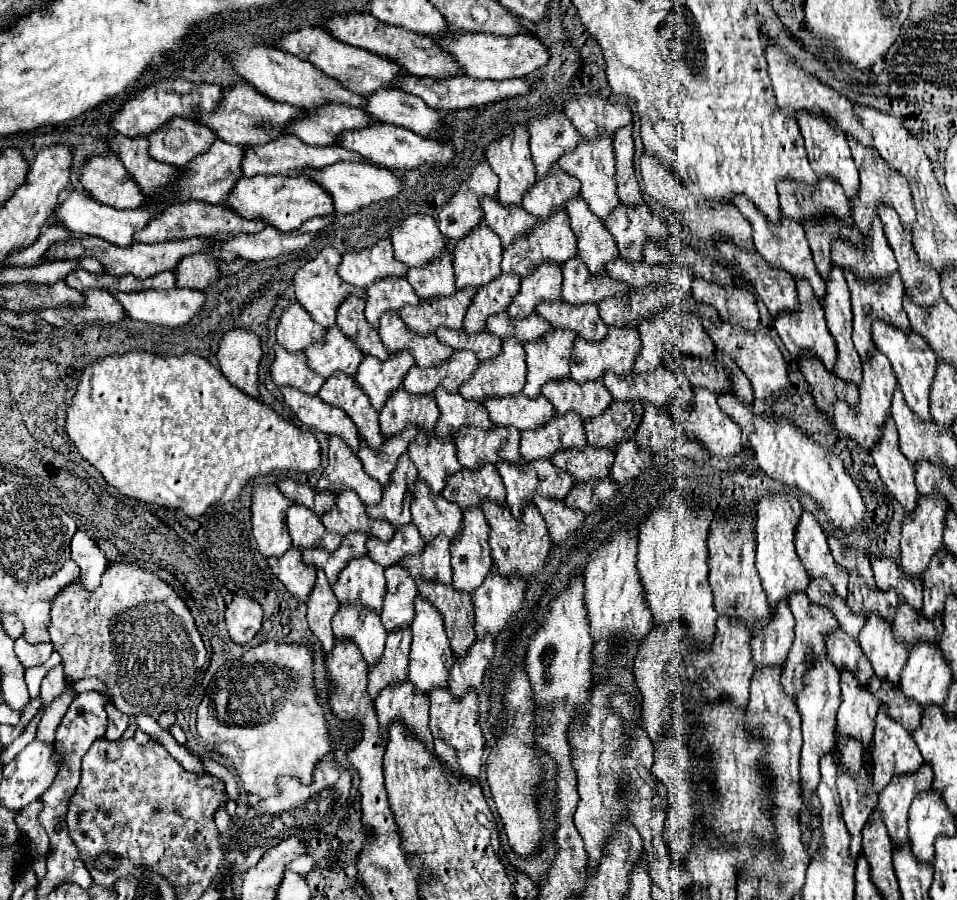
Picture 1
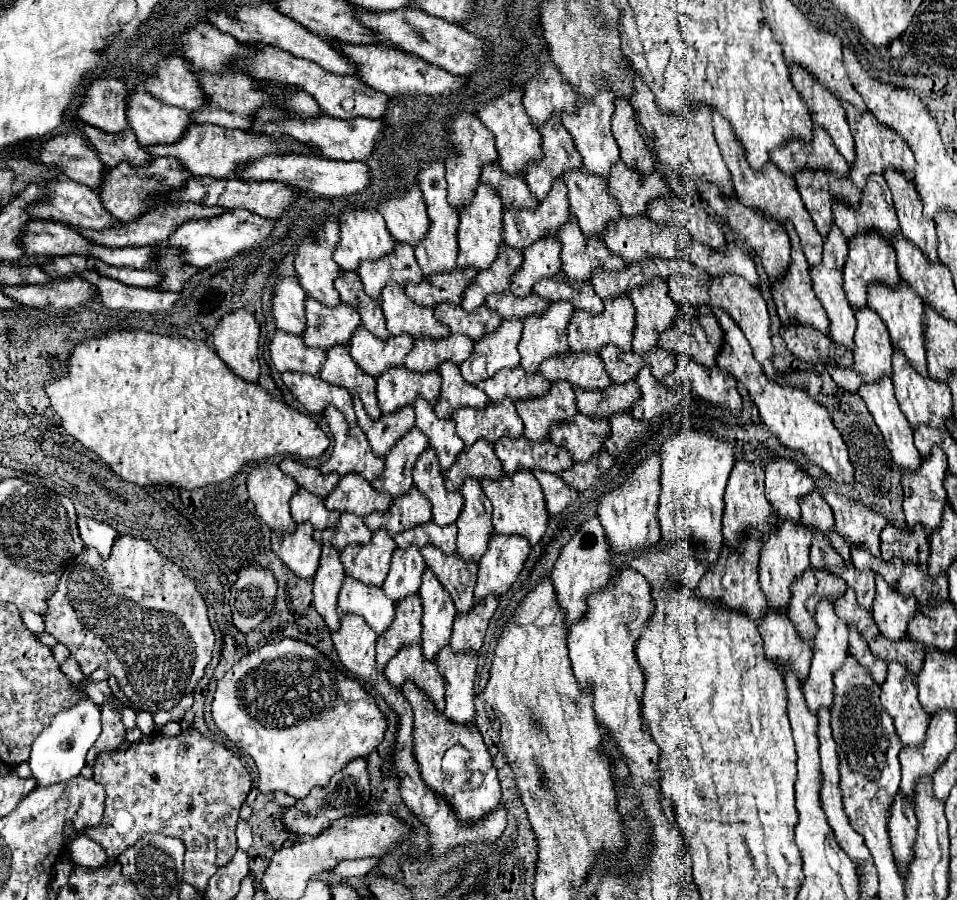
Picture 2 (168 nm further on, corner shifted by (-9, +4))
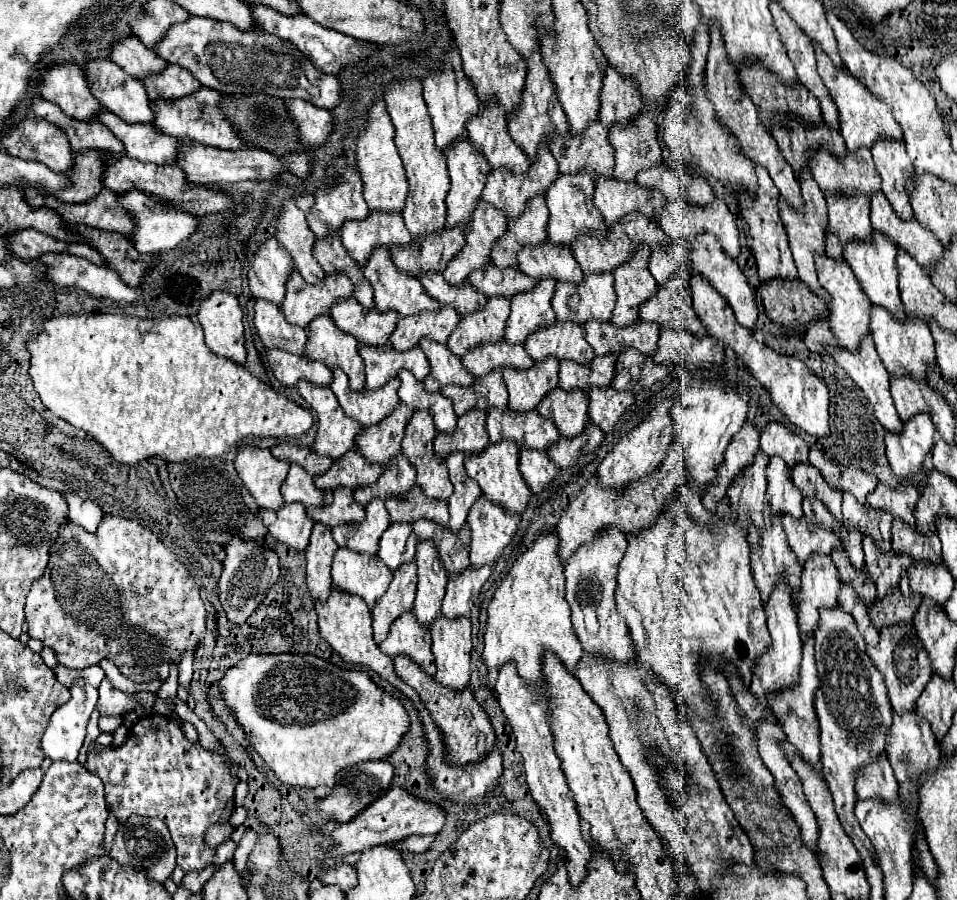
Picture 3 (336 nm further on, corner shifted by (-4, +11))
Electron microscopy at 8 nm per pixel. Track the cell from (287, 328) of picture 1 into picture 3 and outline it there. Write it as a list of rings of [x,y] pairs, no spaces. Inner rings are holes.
[[[276,238],[266,240],[256,252],[252,268],[248,272],[252,296],[256,300],[268,300],[276,306],[282,306],[292,268],[294,260],[276,242]]]

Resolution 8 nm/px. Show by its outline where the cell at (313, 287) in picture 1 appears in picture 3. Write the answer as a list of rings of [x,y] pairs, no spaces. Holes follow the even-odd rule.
[[[310,194],[298,200],[286,200],[282,204],[282,216],[276,226],[276,238],[294,258],[294,266],[302,274],[302,278],[310,284],[320,284],[326,274],[314,258],[316,236],[306,224],[306,214],[310,212],[310,206],[314,206],[314,196]]]

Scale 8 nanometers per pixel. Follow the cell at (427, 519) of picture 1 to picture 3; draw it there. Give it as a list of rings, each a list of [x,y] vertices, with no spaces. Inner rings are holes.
[[[414,412],[406,426],[406,436],[402,440],[402,452],[408,462],[416,468],[416,482],[424,496],[430,500],[448,502],[452,496],[452,484],[448,478],[446,464],[436,458],[432,442],[436,438],[430,412]]]

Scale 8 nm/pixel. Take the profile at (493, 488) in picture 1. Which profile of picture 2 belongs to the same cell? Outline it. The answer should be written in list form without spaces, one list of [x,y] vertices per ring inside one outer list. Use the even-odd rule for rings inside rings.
[[[479,439],[465,451],[461,451],[457,455],[457,461],[441,475],[445,485],[451,487],[451,491],[455,491],[461,487],[465,477],[475,477],[475,479],[497,477],[499,479],[499,475],[503,475],[503,467],[497,455],[493,453],[493,443],[487,439]]]

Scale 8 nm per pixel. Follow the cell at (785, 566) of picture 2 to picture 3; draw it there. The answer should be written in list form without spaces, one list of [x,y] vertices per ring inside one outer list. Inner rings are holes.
[[[772,458],[768,464],[768,506],[770,506],[770,514],[774,516],[784,516],[790,514],[794,518],[800,520],[802,516],[802,496],[798,494],[798,490],[794,490],[792,482],[790,482],[790,474],[786,464],[782,464],[782,460]]]

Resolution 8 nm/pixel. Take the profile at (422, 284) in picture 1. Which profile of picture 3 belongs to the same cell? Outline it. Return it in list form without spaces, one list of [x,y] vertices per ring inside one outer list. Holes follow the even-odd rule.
[[[400,82],[386,88],[386,108],[392,116],[392,124],[396,128],[396,146],[400,158],[404,162],[406,178],[410,184],[410,192],[406,198],[406,208],[402,210],[402,218],[406,228],[410,230],[412,240],[426,238],[436,230],[444,228],[446,222],[446,192],[450,190],[450,178],[446,168],[446,156],[436,148],[434,128],[430,122],[430,114],[426,102],[422,98],[420,82]]]

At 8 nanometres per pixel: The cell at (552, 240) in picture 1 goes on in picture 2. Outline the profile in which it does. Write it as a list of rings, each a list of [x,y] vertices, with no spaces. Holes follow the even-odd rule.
[[[555,179],[547,197],[535,209],[503,205],[503,239],[511,247],[525,249],[543,235],[557,235],[559,227],[569,219],[567,187],[563,179]]]

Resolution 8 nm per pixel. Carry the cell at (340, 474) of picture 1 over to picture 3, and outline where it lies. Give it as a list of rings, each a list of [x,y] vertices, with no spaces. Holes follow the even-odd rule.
[[[302,380],[298,384],[298,392],[316,410],[316,416],[318,416],[318,434],[314,442],[316,454],[338,460],[346,452],[358,448],[356,438],[362,434],[364,428],[362,424],[358,424],[356,420],[350,420],[342,412],[330,388],[316,386]]]

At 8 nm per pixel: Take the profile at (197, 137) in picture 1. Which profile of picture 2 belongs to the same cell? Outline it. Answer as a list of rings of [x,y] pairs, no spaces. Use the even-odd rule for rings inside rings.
[[[133,89],[127,99],[127,123],[137,141],[145,147],[149,143],[175,143],[189,127],[189,113],[167,105],[143,89]]]

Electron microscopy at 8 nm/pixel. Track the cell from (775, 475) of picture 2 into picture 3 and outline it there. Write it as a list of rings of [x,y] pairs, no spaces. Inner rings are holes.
[[[770,422],[768,428],[762,432],[760,450],[768,458],[780,456],[786,462],[788,470],[792,470],[800,462],[808,464],[808,444],[776,422]]]

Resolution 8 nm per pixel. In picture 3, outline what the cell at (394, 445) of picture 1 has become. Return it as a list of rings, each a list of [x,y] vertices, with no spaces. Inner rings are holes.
[[[334,368],[332,372],[334,372],[334,380],[332,380],[330,390],[336,394],[346,416],[358,420],[364,426],[378,424],[380,420],[390,416],[390,412],[394,412],[394,408],[400,402],[400,398],[398,398],[398,378],[392,378],[386,384],[386,388],[352,392],[350,384],[348,384],[348,376],[338,368]]]

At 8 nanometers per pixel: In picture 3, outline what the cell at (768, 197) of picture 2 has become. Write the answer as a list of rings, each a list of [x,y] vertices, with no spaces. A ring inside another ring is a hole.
[[[716,24],[710,28],[710,38],[712,38],[712,44],[710,44],[710,52],[708,52],[708,60],[706,60],[706,68],[704,68],[704,88],[706,88],[706,96],[714,104],[714,114],[718,118],[718,122],[722,124],[722,128],[726,128],[730,134],[734,134],[734,138],[740,146],[740,152],[746,158],[750,158],[754,164],[760,164],[768,170],[770,178],[774,180],[776,188],[780,190],[780,196],[796,212],[802,212],[804,210],[804,198],[800,194],[800,184],[794,178],[792,168],[786,164],[786,160],[778,152],[776,140],[758,122],[758,112],[756,112],[750,96],[738,86],[738,80],[734,76],[734,70],[732,70],[728,58],[726,58],[726,48],[724,48],[724,42],[720,38],[720,32],[718,32]]]

